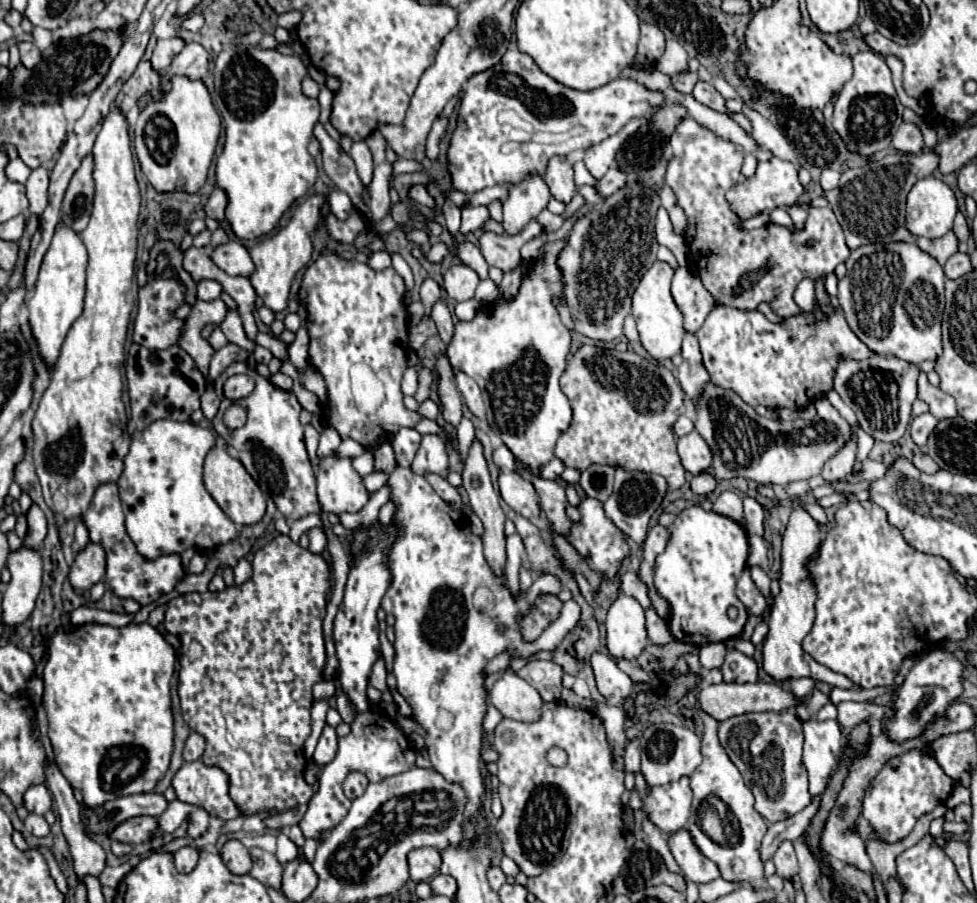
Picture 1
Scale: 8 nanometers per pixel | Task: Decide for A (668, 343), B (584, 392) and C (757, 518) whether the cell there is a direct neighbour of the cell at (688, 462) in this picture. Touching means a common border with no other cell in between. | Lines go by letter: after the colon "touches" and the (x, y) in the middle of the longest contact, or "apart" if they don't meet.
A: apart
B: touches (679, 455)
C: apart

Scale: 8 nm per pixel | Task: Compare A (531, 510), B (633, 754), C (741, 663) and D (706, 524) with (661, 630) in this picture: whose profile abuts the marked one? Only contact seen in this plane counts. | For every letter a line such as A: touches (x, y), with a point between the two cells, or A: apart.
A: apart
B: apart
C: apart
D: touches (669, 630)

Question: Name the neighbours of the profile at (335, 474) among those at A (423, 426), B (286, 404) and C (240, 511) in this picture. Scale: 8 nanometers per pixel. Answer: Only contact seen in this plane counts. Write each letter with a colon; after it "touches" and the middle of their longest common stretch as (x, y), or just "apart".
A: apart
B: touches (316, 490)
C: apart

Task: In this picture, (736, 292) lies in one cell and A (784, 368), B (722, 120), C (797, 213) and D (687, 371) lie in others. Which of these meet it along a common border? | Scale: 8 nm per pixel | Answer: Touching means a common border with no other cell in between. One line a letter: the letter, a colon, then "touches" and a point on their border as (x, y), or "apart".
A: touches (736, 307)
B: touches (717, 134)
C: touches (803, 222)
D: apart

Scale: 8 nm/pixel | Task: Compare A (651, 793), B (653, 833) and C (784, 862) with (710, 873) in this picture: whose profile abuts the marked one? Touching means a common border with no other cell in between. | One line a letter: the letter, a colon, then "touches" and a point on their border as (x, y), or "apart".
A: touches (676, 831)
B: touches (673, 856)
C: apart

